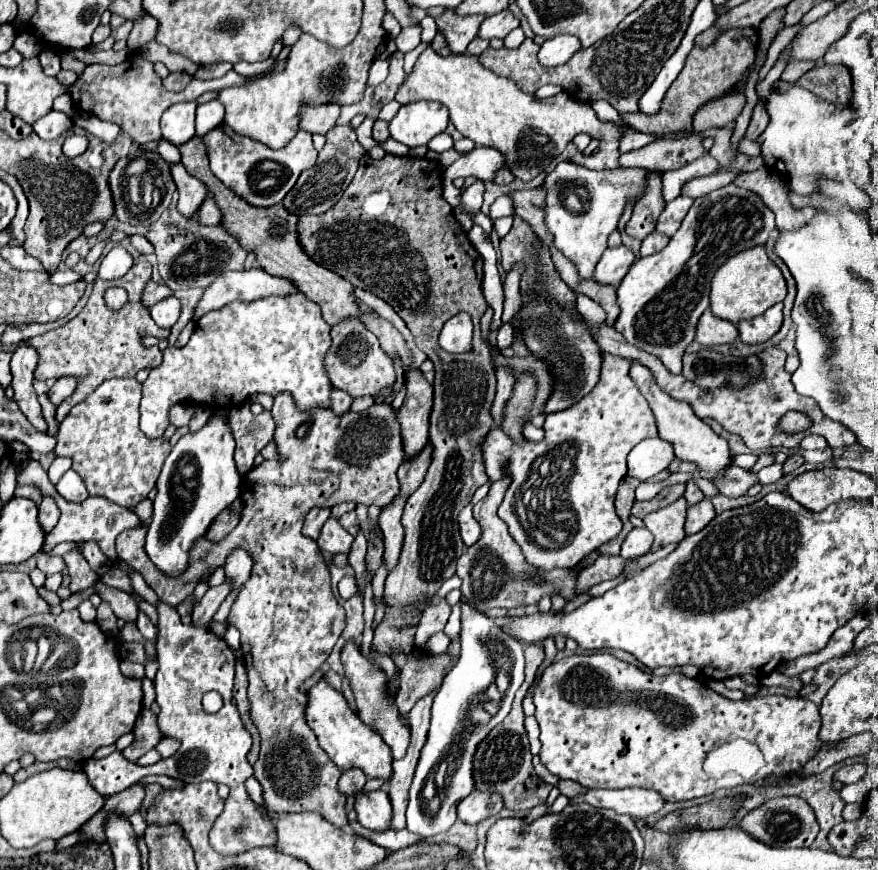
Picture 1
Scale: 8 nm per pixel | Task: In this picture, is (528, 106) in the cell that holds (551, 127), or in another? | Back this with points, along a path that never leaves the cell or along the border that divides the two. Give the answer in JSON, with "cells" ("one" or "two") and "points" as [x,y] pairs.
{"cells":"one","points":[[540,118]]}

